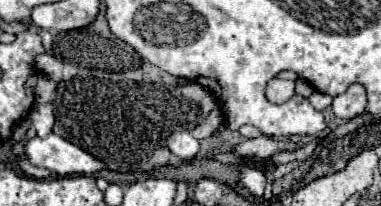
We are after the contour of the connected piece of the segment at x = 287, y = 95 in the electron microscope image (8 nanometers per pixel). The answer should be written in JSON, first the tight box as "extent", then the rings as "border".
{"extent":[266,78,294,104],"border":[[[272,78],[266,86],[266,98],[272,104],[284,104],[294,96],[294,80],[280,80]]]}

